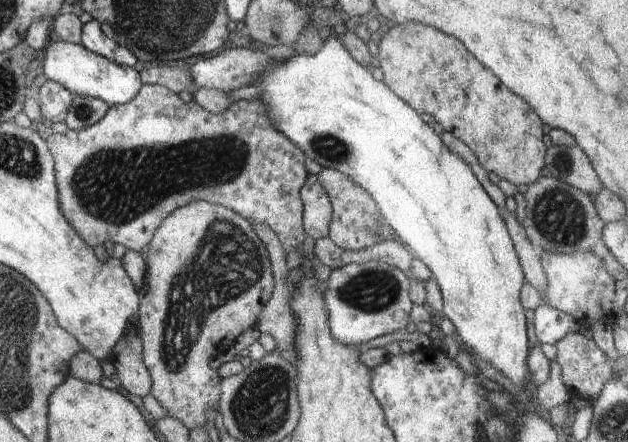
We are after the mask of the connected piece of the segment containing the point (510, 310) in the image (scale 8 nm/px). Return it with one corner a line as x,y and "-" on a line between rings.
333,32
327,41
324,42
321,50
315,54
295,55
287,60
281,60
272,67
268,67
264,74
256,79
255,86
261,90
261,101
266,106
266,113
276,126
293,144
299,146
307,158
318,162
323,169
333,169
348,176
354,183
362,186
377,203
381,214
388,228
414,252
414,257
424,262
433,273
433,278
439,285
443,296
443,312
455,325
456,338
465,344
465,348
475,359
480,358
491,363
501,374
504,374
515,386
524,391
526,395
532,394
533,386
526,384
525,373
528,371
527,354
529,354
529,342
527,341
525,309
520,301
520,292
526,278
515,250
513,239
507,230
505,221
500,213
500,208
491,200
487,191
476,179
468,164
456,154
453,154
443,144
441,137
435,133
432,126
427,125
420,114
415,112
402,98
399,98
383,81
377,81
371,74
369,68
360,65
351,56
351,53
344,47
338,35

